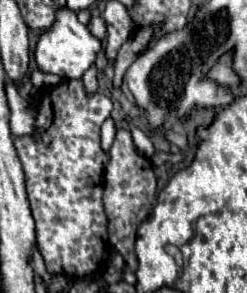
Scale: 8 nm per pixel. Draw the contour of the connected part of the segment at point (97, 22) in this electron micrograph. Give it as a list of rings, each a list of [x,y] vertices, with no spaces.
[[[93,16],[91,20],[89,20],[89,24],[87,24],[87,28],[89,28],[89,32],[95,36],[95,38],[105,38],[105,34],[107,34],[107,30],[105,30],[105,20],[101,18],[101,16]]]

